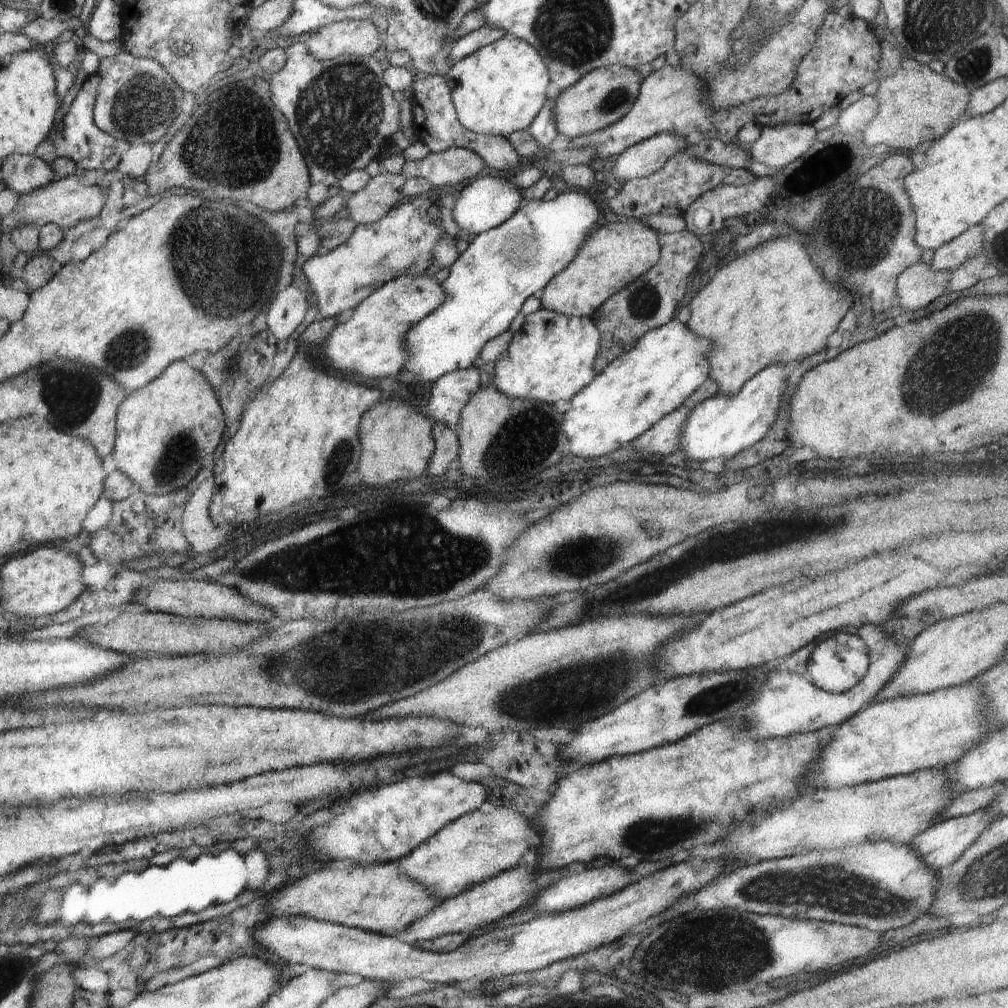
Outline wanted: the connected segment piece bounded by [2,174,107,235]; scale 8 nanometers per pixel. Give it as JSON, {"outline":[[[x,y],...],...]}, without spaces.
{"outline":[[[70,175],[63,179],[54,179],[48,186],[40,187],[29,195],[21,195],[18,206],[2,219],[4,234],[8,235],[12,227],[20,225],[56,224],[61,229],[75,227],[78,223],[95,219],[106,207],[107,196],[102,187],[86,185],[78,175]]]}

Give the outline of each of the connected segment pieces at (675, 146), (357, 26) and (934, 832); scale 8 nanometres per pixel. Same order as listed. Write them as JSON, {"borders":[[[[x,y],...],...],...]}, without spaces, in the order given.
{"borders":[[[[676,133],[657,134],[621,152],[611,176],[619,185],[628,179],[650,176],[660,170],[669,158],[684,153],[688,146],[689,142]]],[[[346,19],[314,30],[305,43],[308,52],[322,60],[342,55],[372,57],[383,41],[371,20]]],[[[990,808],[982,809],[969,815],[962,815],[961,817],[946,818],[946,820],[942,820],[921,832],[910,845],[917,850],[917,853],[926,861],[926,864],[937,872],[954,864],[954,861],[958,860],[964,854],[964,851],[970,848],[998,818],[1000,816],[993,813]]]]}

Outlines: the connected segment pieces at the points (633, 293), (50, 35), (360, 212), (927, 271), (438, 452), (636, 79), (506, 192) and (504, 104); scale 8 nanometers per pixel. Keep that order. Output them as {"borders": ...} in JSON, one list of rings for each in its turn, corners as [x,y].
{"borders":[[[[687,229],[677,233],[660,233],[659,243],[659,261],[650,270],[605,300],[590,316],[601,336],[600,352],[595,361],[596,374],[602,372],[616,357],[635,346],[643,334],[673,319],[678,304],[684,298],[690,274],[702,264],[702,242],[698,235]]],[[[38,16],[23,28],[22,33],[42,47],[46,42],[54,42],[62,32],[66,32],[68,29],[73,30],[79,36],[83,25],[80,17],[67,21],[53,21]]],[[[402,173],[371,177],[362,190],[347,196],[344,214],[357,224],[374,224],[405,200],[401,188],[406,180]]],[[[920,260],[898,275],[895,304],[904,311],[924,308],[948,292],[950,279],[951,272],[948,269],[934,270],[930,263]]],[[[435,422],[432,427],[435,451],[431,456],[427,473],[431,476],[440,476],[447,471],[452,460],[459,457],[460,438],[448,425]]],[[[613,64],[591,70],[576,84],[570,85],[556,98],[557,129],[564,136],[577,137],[599,131],[619,121],[637,99],[641,78],[637,68]]],[[[487,172],[482,173],[455,193],[454,218],[456,224],[467,235],[471,232],[478,235],[481,232],[500,226],[520,208],[520,201],[523,199],[520,190],[520,187],[514,185],[506,177],[501,178],[491,176]]],[[[505,34],[492,44],[483,46],[456,61],[445,74],[455,113],[464,128],[475,133],[507,137],[514,131],[526,131],[547,101],[546,90],[551,78],[538,51],[525,40]]]]}

